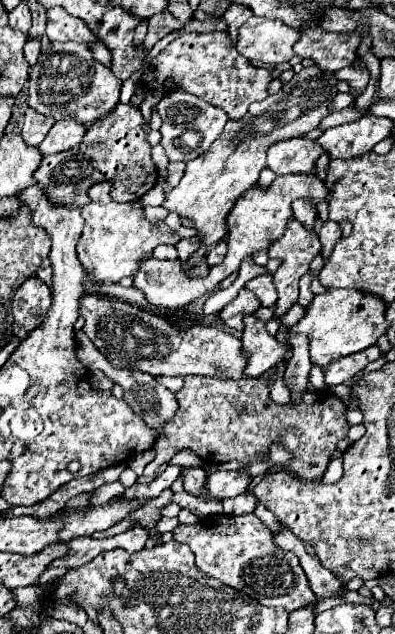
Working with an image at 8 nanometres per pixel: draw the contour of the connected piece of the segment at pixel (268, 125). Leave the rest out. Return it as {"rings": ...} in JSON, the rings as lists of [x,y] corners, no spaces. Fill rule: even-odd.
{"rings":[[[317,65],[295,73],[295,77],[285,83],[279,93],[269,95],[261,103],[251,103],[245,117],[227,121],[223,133],[213,141],[213,145],[203,155],[187,163],[183,179],[171,193],[167,193],[163,207],[175,211],[181,217],[191,217],[195,221],[195,229],[205,237],[203,243],[215,245],[229,231],[227,217],[231,209],[247,191],[257,185],[261,169],[267,167],[267,149],[277,141],[303,137],[305,133],[317,129],[321,119],[329,115],[329,107],[335,95],[335,73],[323,71]]]}

